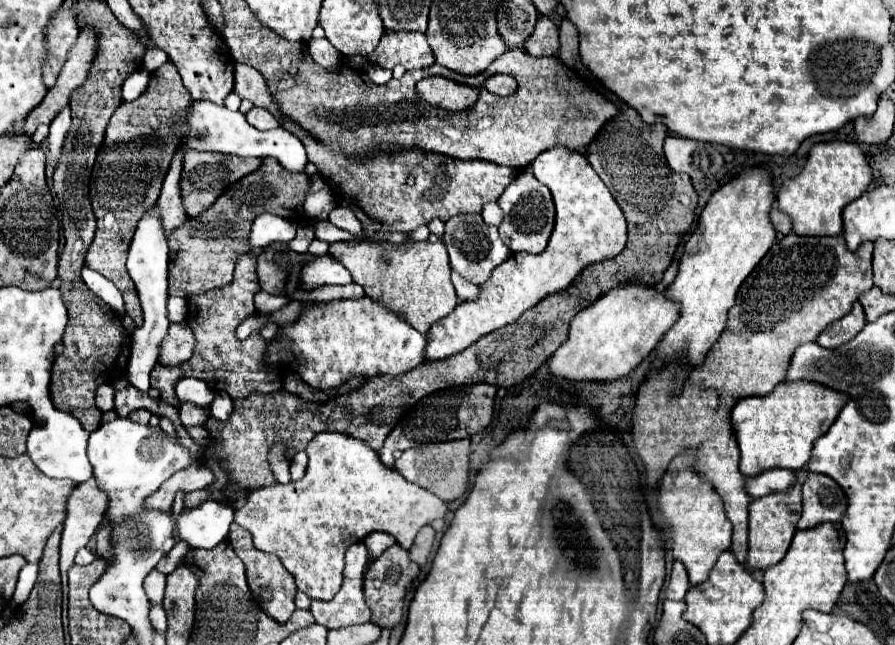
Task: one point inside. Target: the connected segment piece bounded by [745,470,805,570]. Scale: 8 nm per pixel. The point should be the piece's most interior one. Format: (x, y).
(773, 519)

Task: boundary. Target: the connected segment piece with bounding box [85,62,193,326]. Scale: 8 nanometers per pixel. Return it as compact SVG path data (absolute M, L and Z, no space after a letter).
M163 64L163 68L151 74L145 94L135 102L121 104L111 116L91 176L91 204L97 218L97 232L87 250L85 266L97 270L121 290L125 310L137 326L143 324L143 312L133 280L125 268L127 250L137 230L137 222L151 210L151 206L155 206L159 198L171 158L179 148L179 138L187 134L187 126L179 122L179 114L187 112L191 104L193 100L183 86L175 64Z

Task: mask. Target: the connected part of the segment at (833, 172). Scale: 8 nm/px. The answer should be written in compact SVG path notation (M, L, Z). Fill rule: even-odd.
M839 140L815 144L801 174L781 184L777 192L779 210L791 218L797 236L839 236L843 232L843 208L859 198L871 180L873 174L859 144Z

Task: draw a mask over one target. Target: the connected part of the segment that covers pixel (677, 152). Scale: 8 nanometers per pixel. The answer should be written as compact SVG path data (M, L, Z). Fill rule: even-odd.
M679 136L665 138L665 158L675 172L689 174L693 180L713 176L725 164L721 152L713 144L693 142Z

